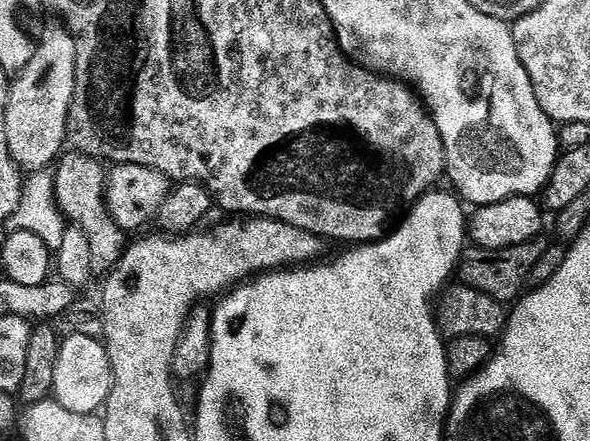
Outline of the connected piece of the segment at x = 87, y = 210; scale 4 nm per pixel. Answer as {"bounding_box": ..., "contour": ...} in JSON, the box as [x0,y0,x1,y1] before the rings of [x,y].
{"bounding_box":[55,149,120,277],"contour":[[[71,149],[58,160],[55,179],[55,197],[59,208],[67,219],[72,215],[83,215],[87,224],[83,226],[90,239],[91,252],[93,253],[93,272],[96,276],[103,277],[114,271],[120,262],[116,261],[115,255],[119,254],[119,235],[115,235],[118,225],[111,227],[114,220],[108,214],[105,202],[105,167],[100,160],[91,159],[80,151]]]}

